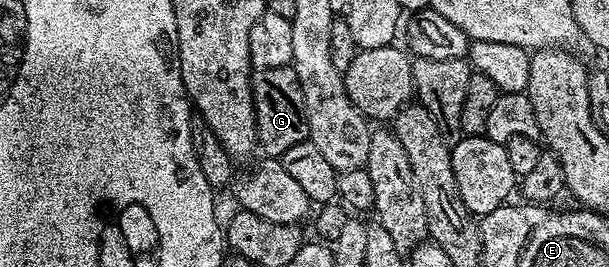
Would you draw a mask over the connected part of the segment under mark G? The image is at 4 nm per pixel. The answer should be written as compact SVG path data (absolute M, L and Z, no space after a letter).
M292 65L288 67L276 67L275 69L263 69L262 71L254 70L253 76L253 108L257 114L257 142L260 150L265 150L264 154L269 157L279 157L283 153L287 153L287 149L291 149L291 145L299 145L306 142L309 138L309 126L307 125L307 109L303 105L303 89L299 89L299 77L295 73Z

